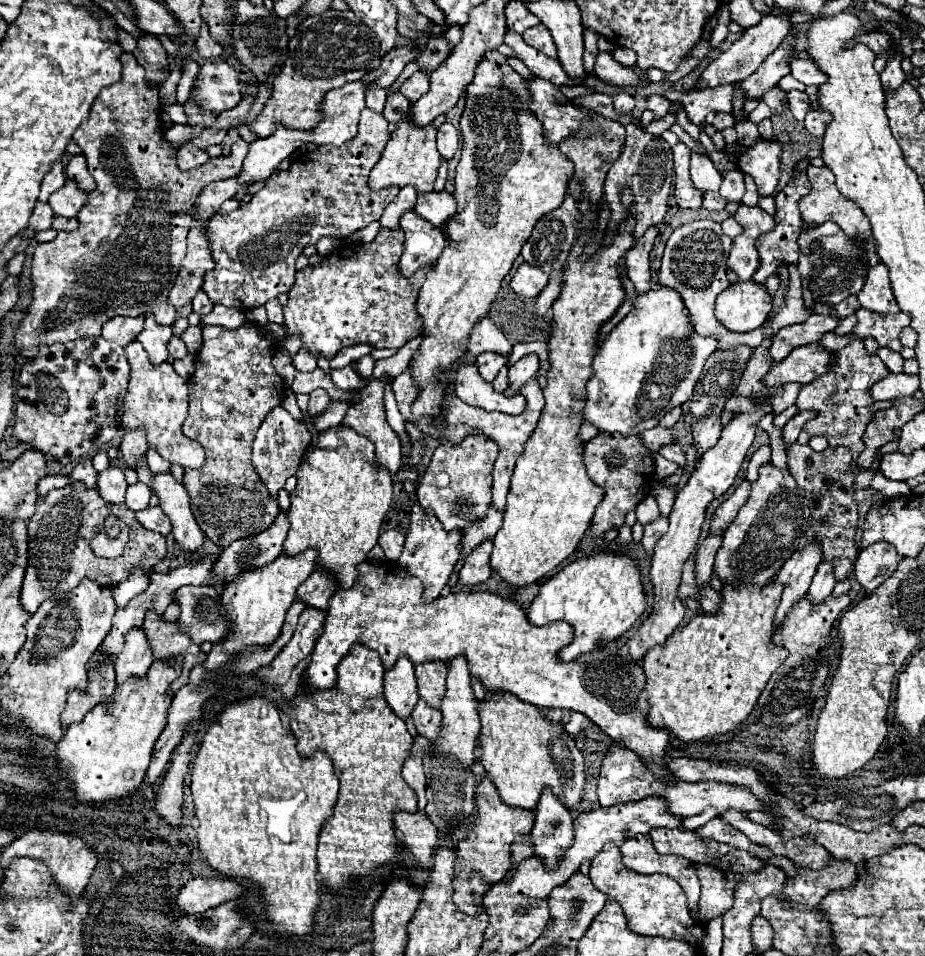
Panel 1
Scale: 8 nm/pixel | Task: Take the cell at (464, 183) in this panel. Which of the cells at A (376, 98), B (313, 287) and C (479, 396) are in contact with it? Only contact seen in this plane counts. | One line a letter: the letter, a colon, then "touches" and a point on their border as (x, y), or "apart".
A: apart
B: touches (417, 299)
C: touches (455, 367)

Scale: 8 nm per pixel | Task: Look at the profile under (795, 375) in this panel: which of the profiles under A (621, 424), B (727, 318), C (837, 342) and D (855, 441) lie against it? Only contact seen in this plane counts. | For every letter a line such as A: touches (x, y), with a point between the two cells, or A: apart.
A: apart
B: apart
C: touches (827, 347)
D: touches (825, 373)

